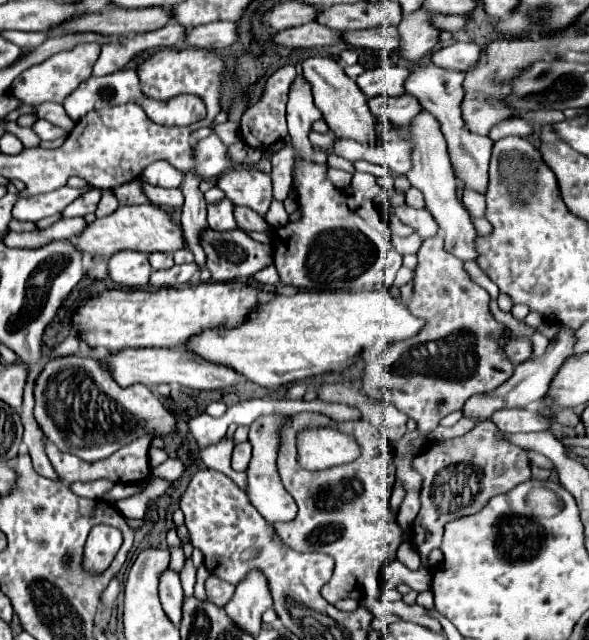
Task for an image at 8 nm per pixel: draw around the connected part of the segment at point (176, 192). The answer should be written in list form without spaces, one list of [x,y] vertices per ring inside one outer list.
[[[142,180],[141,182],[144,193],[152,204],[173,208],[182,207],[184,197],[179,188],[165,189],[157,186],[151,186]]]

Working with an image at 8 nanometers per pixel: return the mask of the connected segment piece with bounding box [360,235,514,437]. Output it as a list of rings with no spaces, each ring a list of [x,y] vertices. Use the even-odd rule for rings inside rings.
[[[436,235],[434,239],[426,239],[422,243],[420,251],[418,251],[418,265],[414,269],[412,281],[414,281],[414,295],[412,295],[412,301],[408,303],[408,309],[414,317],[422,317],[426,321],[426,325],[412,339],[390,343],[386,353],[374,365],[362,369],[360,385],[364,391],[388,389],[390,391],[388,401],[398,411],[402,411],[410,419],[414,419],[422,437],[428,437],[438,427],[442,417],[446,417],[452,411],[462,409],[464,403],[472,395],[494,391],[504,381],[508,381],[514,367],[498,351],[500,339],[502,339],[506,327],[492,317],[490,307],[488,307],[490,295],[470,279],[470,275],[464,271],[464,263],[460,259],[454,259],[450,253],[444,251],[442,237]]]

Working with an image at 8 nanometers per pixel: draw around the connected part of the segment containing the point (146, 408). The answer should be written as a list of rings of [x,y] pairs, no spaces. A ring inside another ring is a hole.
[[[94,357],[50,359],[36,379],[34,397],[34,417],[38,419],[46,439],[62,453],[76,455],[84,461],[106,459],[142,435],[172,437],[178,433],[176,411],[154,395],[150,387],[118,387],[110,375],[98,367],[98,359]]]

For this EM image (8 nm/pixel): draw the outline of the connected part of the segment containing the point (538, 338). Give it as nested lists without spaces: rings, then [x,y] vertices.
[[[536,331],[533,336],[531,336],[531,341],[533,343],[533,358],[542,356],[548,346],[549,340],[545,336]]]

